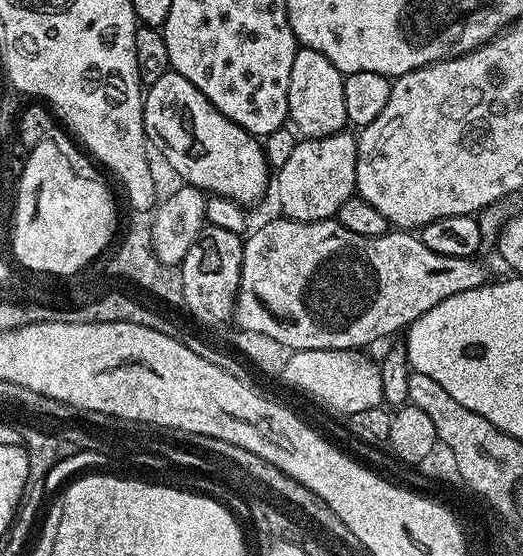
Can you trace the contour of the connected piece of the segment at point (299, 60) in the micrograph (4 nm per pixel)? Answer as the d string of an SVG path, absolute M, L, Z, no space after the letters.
M298 48L295 55L295 63L291 63L291 83L287 91L287 107L289 108L289 121L292 128L302 138L326 137L332 133L342 132L347 125L347 106L343 100L343 83L345 74L341 73L327 55L323 55L314 49Z

